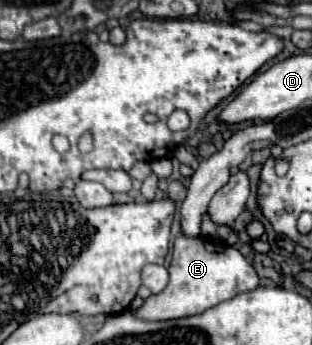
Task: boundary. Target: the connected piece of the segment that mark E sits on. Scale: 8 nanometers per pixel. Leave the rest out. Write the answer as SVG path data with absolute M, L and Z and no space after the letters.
M179 237L175 239L173 247L173 261L169 267L169 285L159 293L145 299L143 307L133 311L139 319L181 319L187 315L203 313L223 301L233 299L243 291L253 291L259 287L259 275L255 267L231 245L211 243L211 239L189 239Z

